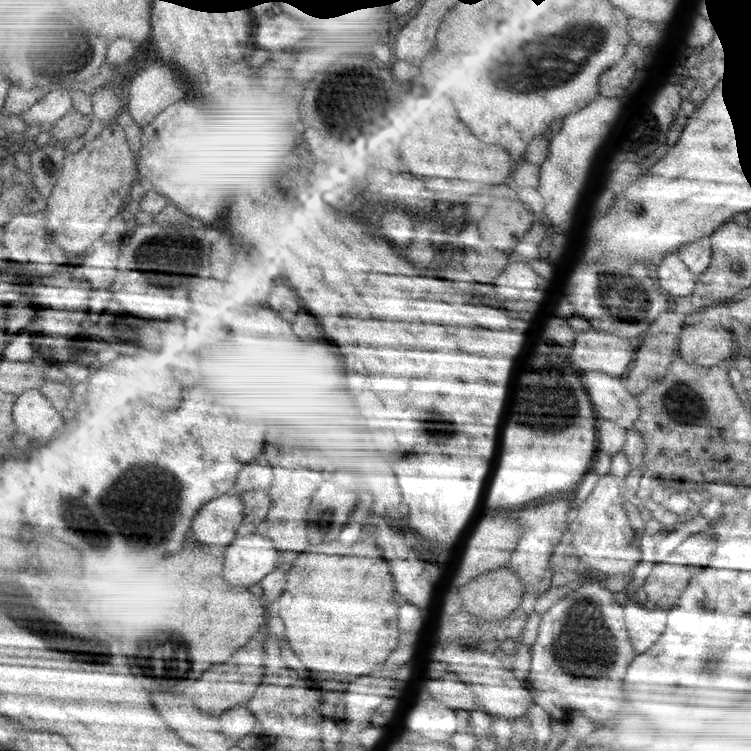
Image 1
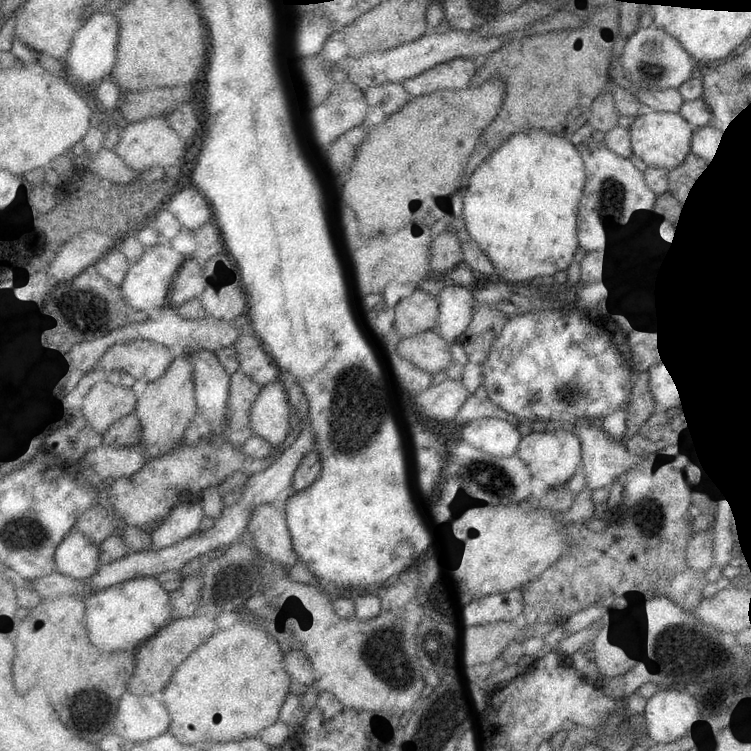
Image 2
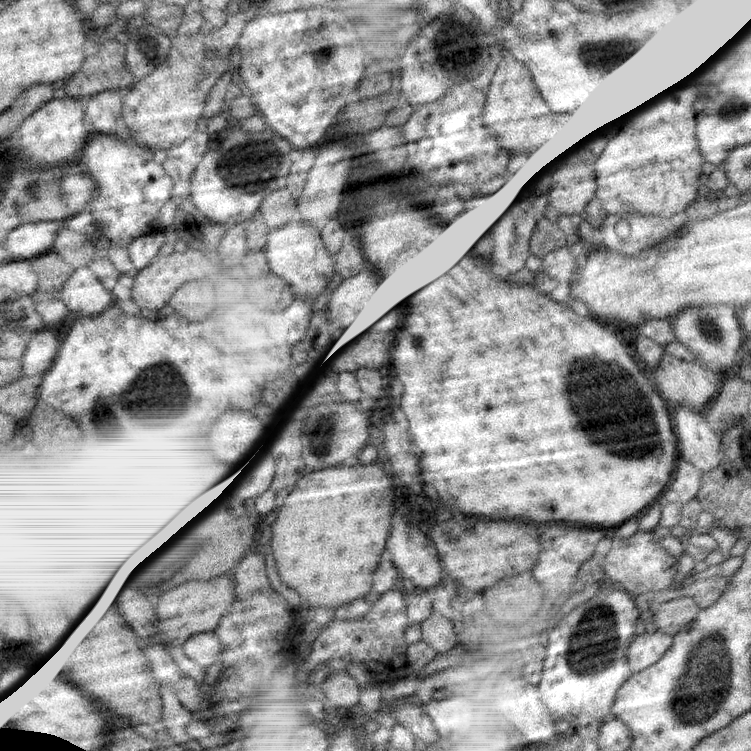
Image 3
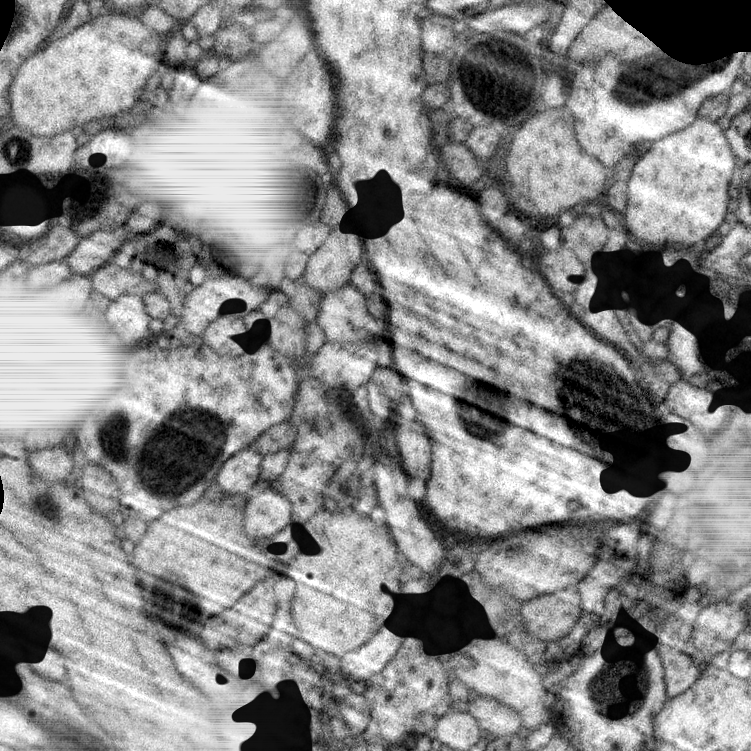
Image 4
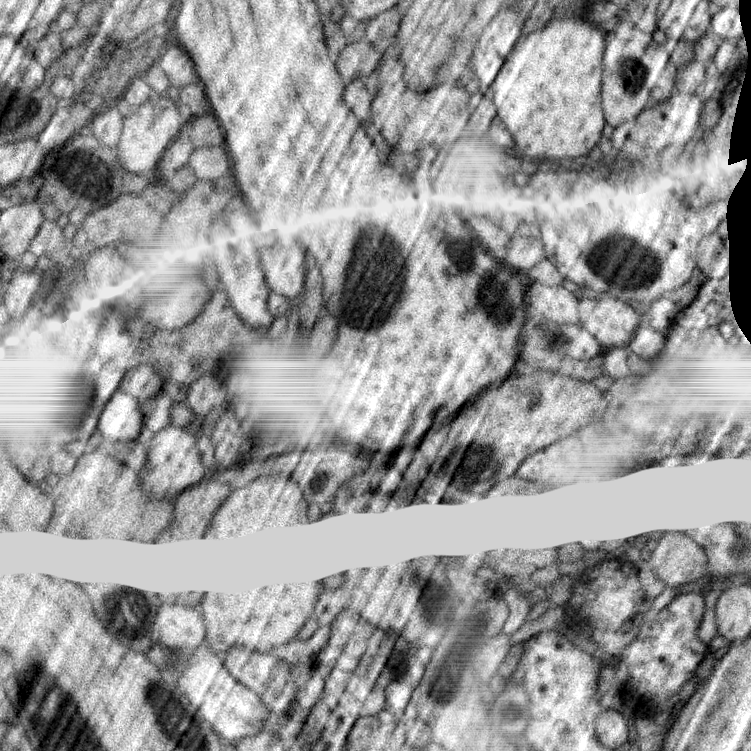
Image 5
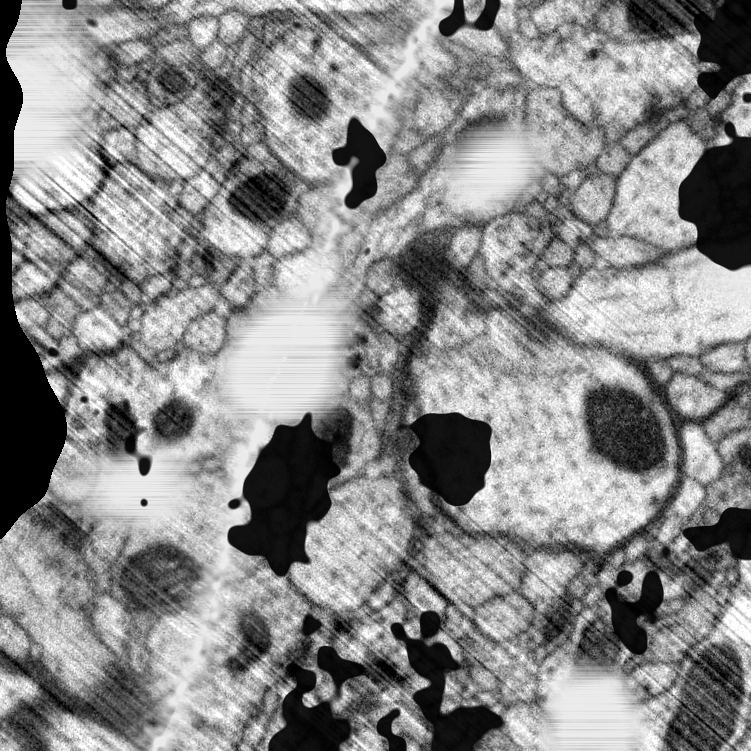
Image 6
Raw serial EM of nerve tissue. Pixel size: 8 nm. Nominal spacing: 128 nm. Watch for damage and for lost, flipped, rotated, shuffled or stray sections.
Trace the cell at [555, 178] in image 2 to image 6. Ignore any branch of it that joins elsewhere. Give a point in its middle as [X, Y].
[666, 196]

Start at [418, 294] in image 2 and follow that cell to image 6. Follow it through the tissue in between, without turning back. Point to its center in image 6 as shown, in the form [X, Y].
[591, 203]

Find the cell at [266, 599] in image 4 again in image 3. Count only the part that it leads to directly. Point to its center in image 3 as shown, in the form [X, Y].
[192, 608]

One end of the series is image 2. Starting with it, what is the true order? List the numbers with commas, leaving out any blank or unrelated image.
2, 5, 4, 1, 3, 6

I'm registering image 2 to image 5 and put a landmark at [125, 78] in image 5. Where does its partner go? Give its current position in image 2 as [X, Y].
[125, 216]

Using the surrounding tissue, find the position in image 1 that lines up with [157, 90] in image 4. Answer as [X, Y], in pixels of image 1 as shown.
[22, 180]

